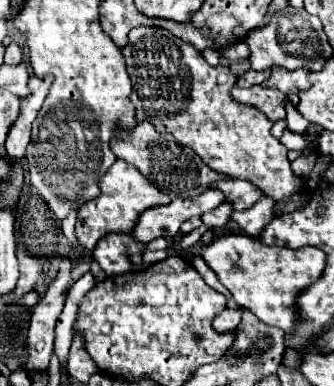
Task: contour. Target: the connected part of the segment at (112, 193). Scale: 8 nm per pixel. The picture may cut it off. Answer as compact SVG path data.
M116 160L110 166L110 170L102 176L102 182L98 182L98 186L100 186L98 198L84 202L82 208L78 210L78 220L76 220L76 238L86 254L92 254L96 242L110 232L130 234L138 216L144 210L170 202L170 198L166 194L162 194L156 186L152 186L138 170L134 170L134 166L130 166L128 162L122 162L122 160Z

